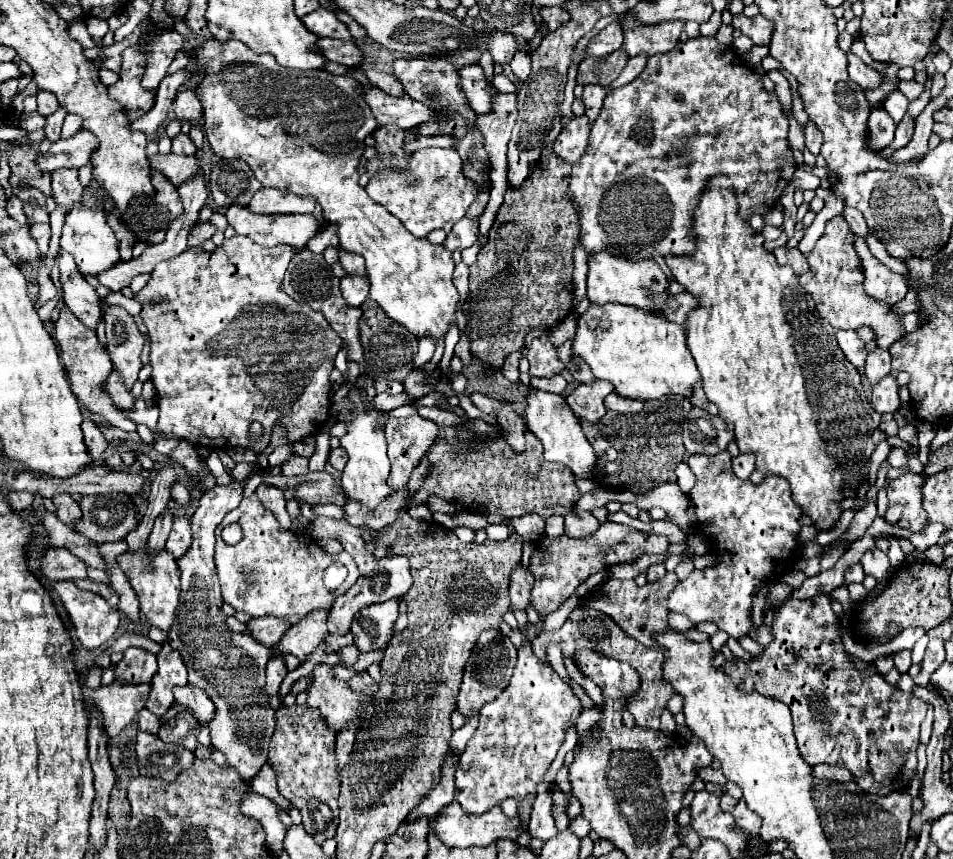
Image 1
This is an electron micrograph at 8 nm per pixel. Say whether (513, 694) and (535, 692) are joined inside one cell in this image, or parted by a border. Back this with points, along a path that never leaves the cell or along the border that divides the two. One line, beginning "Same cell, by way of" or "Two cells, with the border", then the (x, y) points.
Same cell, by way of (524, 688)

